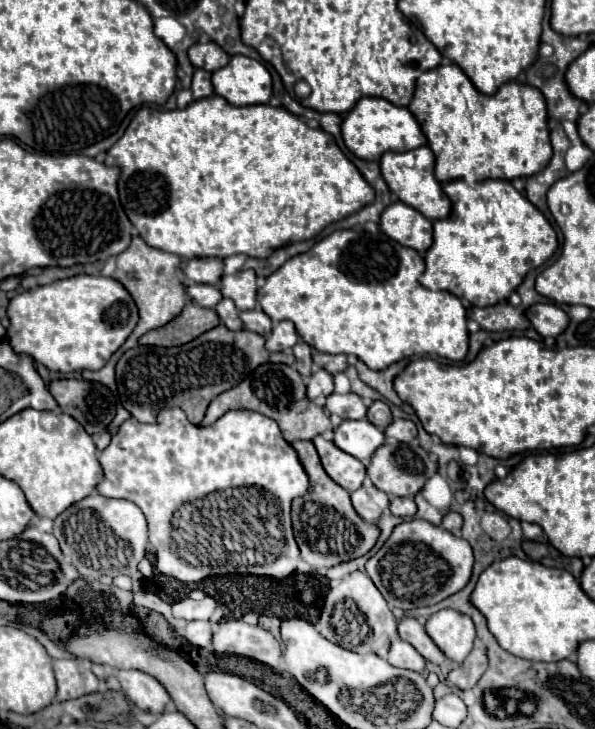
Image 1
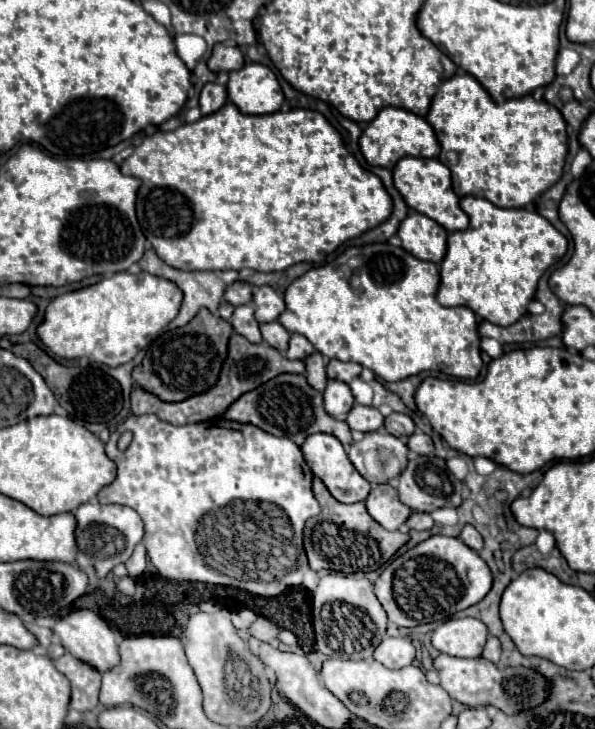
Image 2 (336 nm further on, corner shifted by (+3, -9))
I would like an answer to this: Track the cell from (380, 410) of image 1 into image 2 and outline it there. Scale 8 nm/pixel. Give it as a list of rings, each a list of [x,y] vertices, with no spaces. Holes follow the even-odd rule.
[[[393,412],[385,418],[385,429],[395,437],[407,439],[414,432],[415,423],[408,415]]]

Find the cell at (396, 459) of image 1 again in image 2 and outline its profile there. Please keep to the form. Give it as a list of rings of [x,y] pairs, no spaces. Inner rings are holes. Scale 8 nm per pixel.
[[[409,453],[409,465],[399,477],[397,491],[399,491],[399,499],[407,507],[411,507],[413,511],[431,513],[439,507],[459,507],[463,503],[463,481],[459,481],[451,471],[449,471],[449,477],[447,477],[445,461],[435,457],[435,455],[421,457],[417,453]]]

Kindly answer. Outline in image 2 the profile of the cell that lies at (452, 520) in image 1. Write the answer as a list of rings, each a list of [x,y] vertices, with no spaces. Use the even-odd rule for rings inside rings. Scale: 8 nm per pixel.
[[[465,525],[461,531],[461,539],[465,545],[469,545],[471,549],[475,549],[477,553],[483,549],[483,537],[479,535],[479,531],[473,525]]]

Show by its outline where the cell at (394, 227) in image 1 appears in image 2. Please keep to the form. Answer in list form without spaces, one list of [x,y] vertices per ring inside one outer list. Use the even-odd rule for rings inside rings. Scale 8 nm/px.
[[[411,213],[403,219],[397,235],[403,241],[403,249],[407,249],[413,257],[423,261],[441,263],[447,251],[447,229],[443,229],[437,221],[429,219],[423,213]]]

